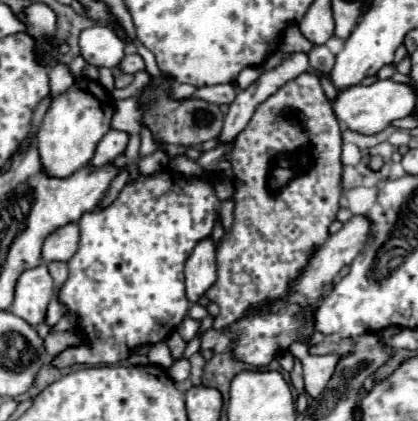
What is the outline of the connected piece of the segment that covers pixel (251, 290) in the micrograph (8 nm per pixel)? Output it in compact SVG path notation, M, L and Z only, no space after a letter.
M307 70L261 102L245 130L237 134L229 156L235 178L235 192L231 196L233 226L225 232L215 250L217 282L205 292L205 296L221 308L219 316L213 320L213 330L229 326L253 306L283 298L289 280L307 264L313 248L323 244L329 236L327 228L337 216L341 196L341 128L317 74Z

